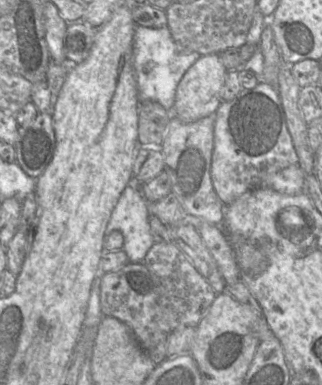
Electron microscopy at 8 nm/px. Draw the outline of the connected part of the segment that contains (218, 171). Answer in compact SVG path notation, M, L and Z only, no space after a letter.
M264 81L242 91L232 100L222 101L214 113L214 143L210 175L213 188L225 205L255 189L272 189L286 195L305 191L306 176L299 165L290 133L287 129L281 99L275 86Z

